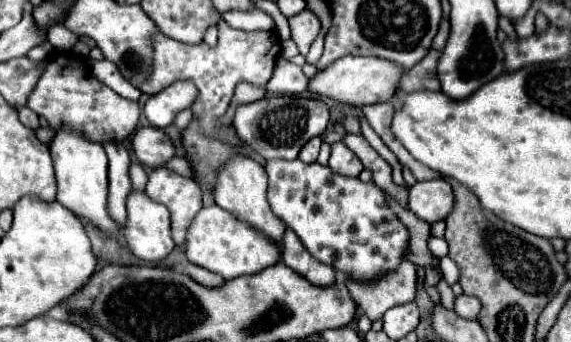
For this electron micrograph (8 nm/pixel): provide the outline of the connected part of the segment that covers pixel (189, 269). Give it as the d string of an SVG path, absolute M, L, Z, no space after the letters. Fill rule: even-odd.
M186 266L184 268L184 272L190 276L190 278L194 278L196 282L200 282L200 284L204 284L204 286L220 286L222 282L224 282L224 278L220 278L220 274L212 274L212 272L208 272L208 270L204 270L204 268L200 268L200 266Z

